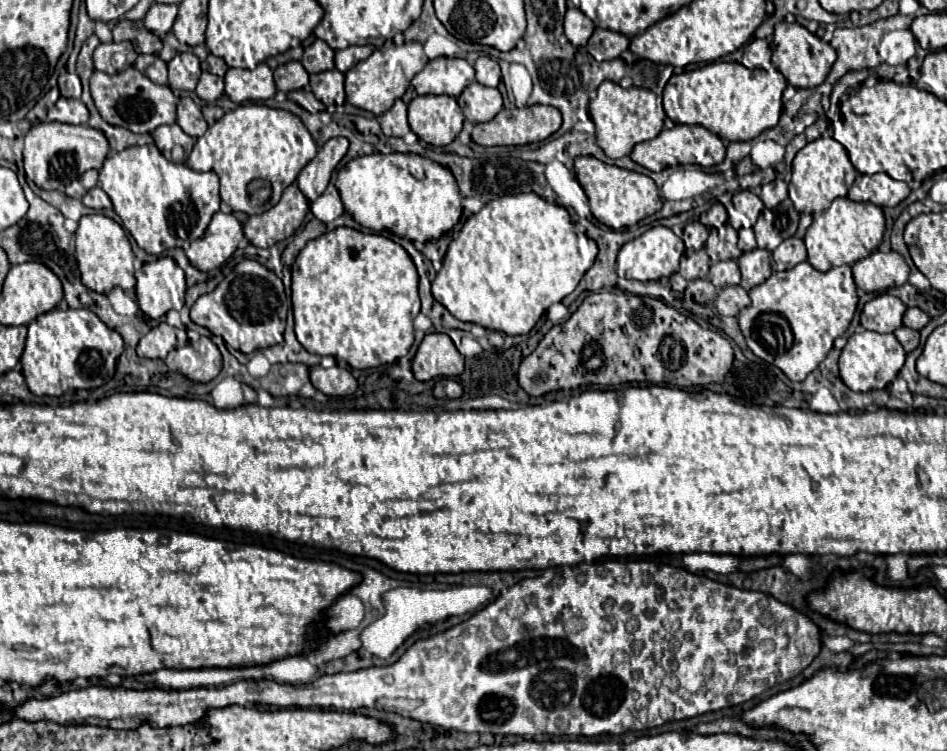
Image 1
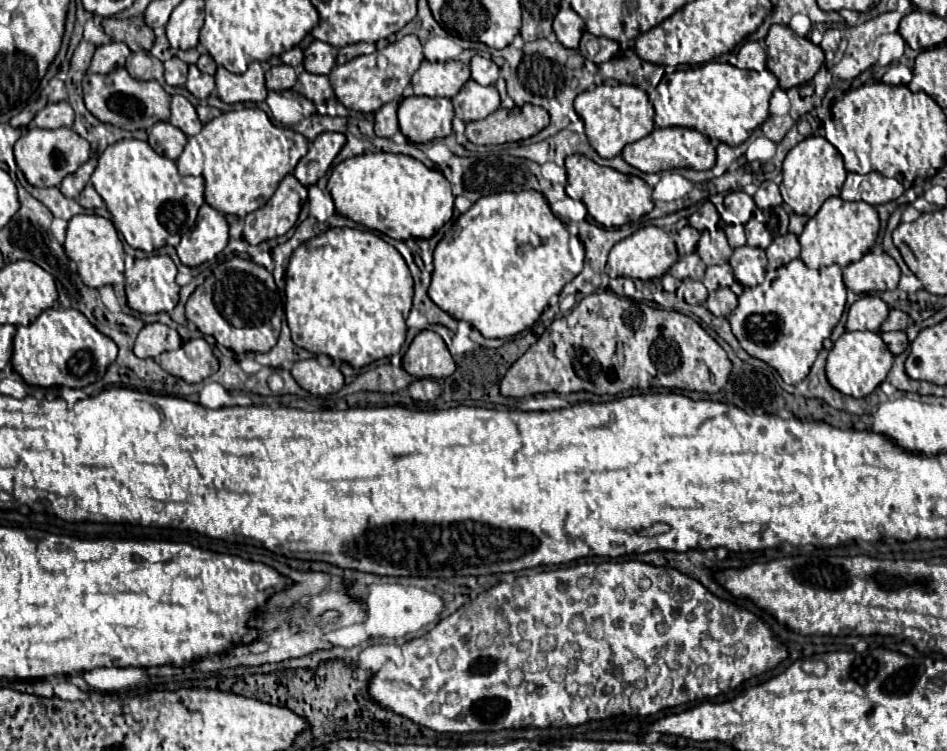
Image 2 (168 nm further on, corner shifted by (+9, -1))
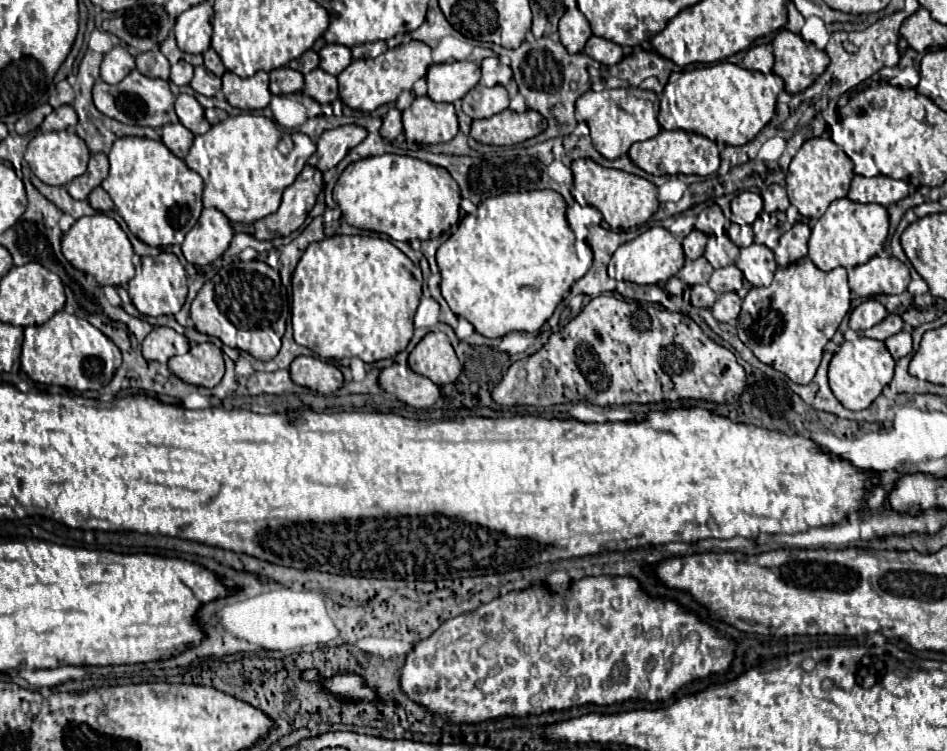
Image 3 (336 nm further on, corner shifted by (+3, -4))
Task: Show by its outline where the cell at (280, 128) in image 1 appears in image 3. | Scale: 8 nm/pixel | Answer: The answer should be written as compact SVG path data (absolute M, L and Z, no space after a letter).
M251 112L229 116L211 126L207 134L196 136L185 164L203 178L203 206L217 208L231 222L245 224L273 214L279 208L283 190L297 178L307 158L315 152L315 142L309 136L293 132L293 148L283 156L277 148L281 136L281 128L271 118Z

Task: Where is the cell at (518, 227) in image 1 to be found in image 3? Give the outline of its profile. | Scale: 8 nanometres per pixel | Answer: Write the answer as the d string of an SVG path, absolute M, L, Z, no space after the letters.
M535 190L523 194L499 194L483 200L475 214L461 220L457 232L439 246L437 264L441 274L441 294L449 308L469 320L487 338L501 338L509 332L537 332L555 312L565 292L589 270L593 253L585 241L576 239L565 220L565 200L555 190Z

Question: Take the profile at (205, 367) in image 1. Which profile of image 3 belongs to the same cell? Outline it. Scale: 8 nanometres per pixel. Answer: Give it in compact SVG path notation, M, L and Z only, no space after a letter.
M205 342L193 344L191 350L183 356L173 356L169 360L169 370L187 384L213 388L221 382L225 364L221 350L215 344Z

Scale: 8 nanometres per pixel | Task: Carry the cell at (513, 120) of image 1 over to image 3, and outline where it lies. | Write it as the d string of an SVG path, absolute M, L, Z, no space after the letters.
M505 110L487 120L475 120L471 124L471 136L481 144L511 146L541 134L545 128L547 120L535 110L527 110L523 114Z

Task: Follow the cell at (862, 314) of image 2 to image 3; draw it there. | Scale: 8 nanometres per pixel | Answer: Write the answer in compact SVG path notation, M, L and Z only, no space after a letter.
M865 300L865 302L861 302L851 312L851 316L849 316L849 328L855 330L855 332L867 330L867 328L871 328L875 324L881 324L887 314L889 312L887 312L887 308L881 302L877 302L877 300Z

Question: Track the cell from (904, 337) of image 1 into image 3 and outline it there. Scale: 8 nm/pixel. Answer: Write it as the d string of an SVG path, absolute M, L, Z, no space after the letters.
M903 330L903 332L895 334L895 336L889 336L889 338L885 340L885 344L887 344L887 350L891 352L891 356L893 356L895 360L911 354L911 350L913 350L911 334L909 334L907 330Z

